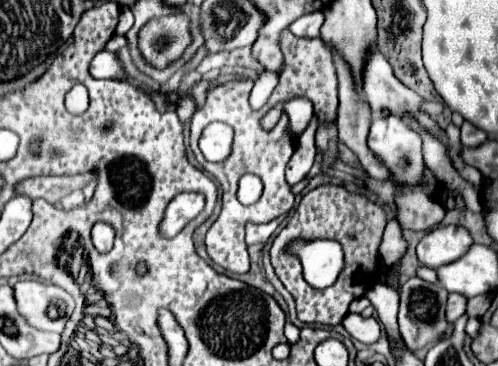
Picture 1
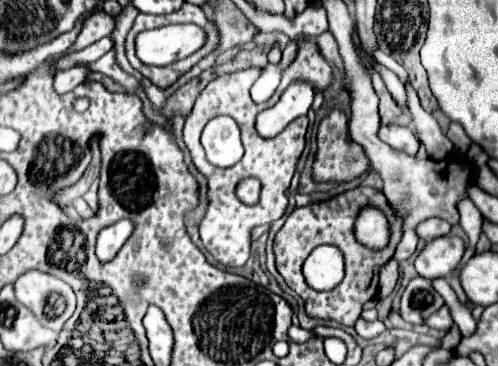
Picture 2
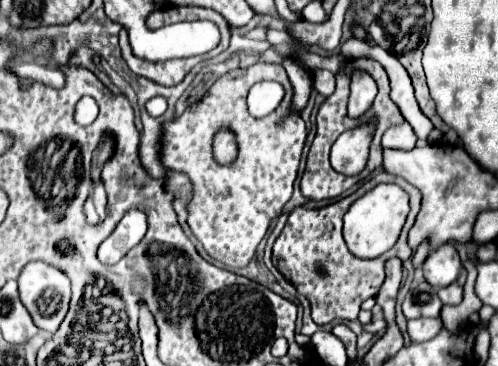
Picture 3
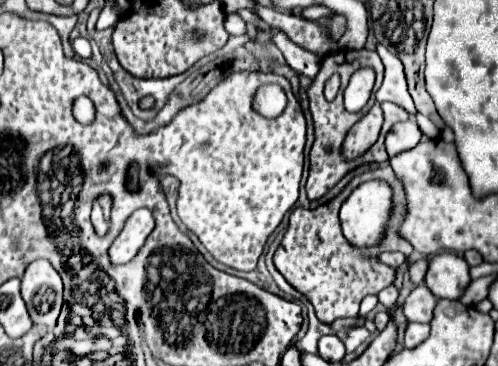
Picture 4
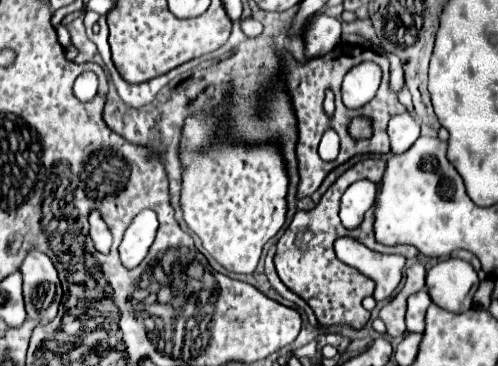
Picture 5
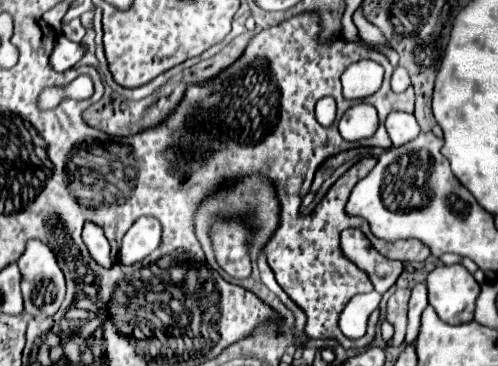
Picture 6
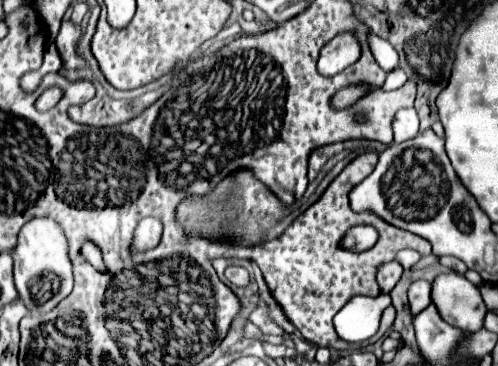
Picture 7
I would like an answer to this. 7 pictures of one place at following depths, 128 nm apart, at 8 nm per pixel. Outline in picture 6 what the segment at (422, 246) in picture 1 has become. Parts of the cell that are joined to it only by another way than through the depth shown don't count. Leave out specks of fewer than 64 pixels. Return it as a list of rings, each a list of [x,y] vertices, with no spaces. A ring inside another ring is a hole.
[[[460,264],[438,266],[428,274],[428,300],[436,314],[452,326],[474,320],[480,284]]]

